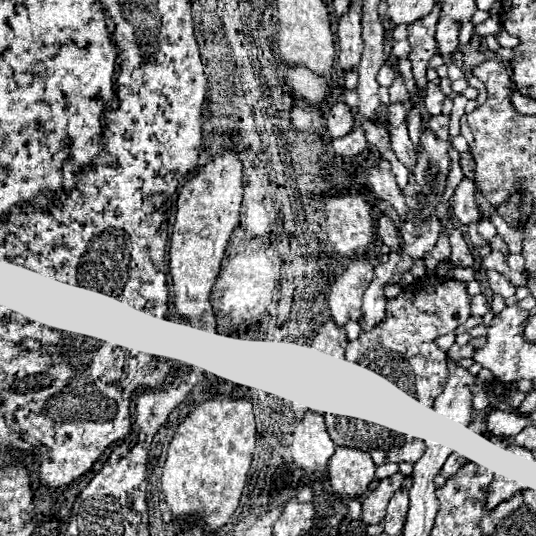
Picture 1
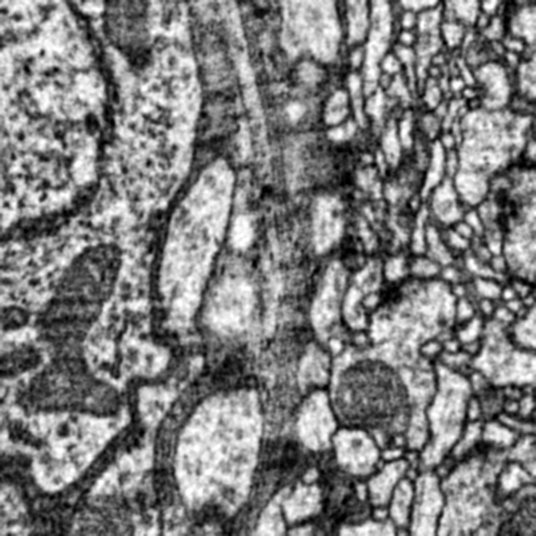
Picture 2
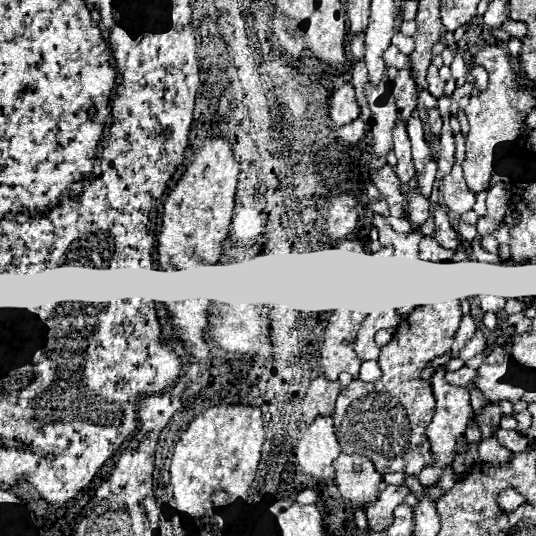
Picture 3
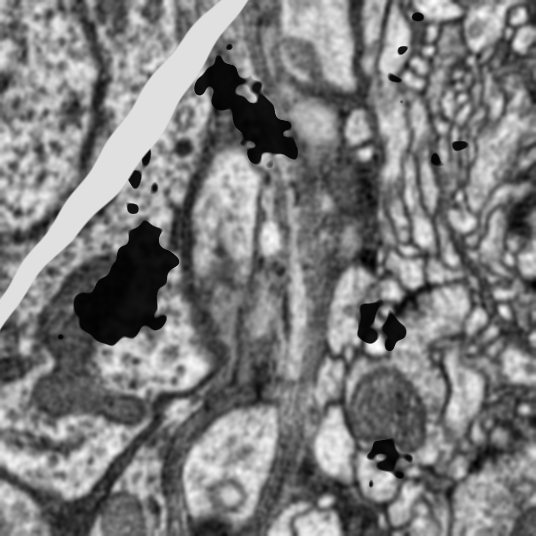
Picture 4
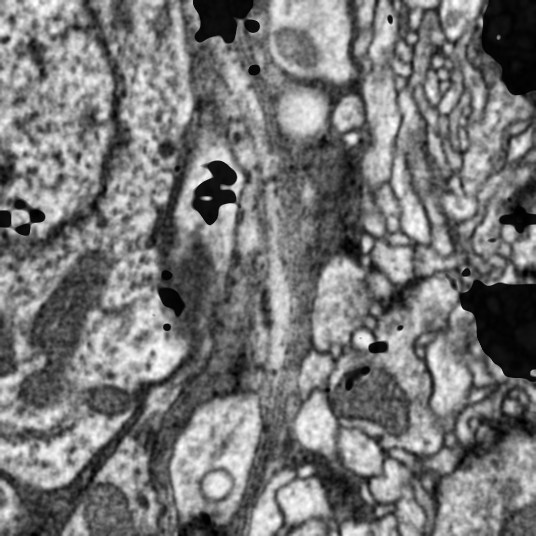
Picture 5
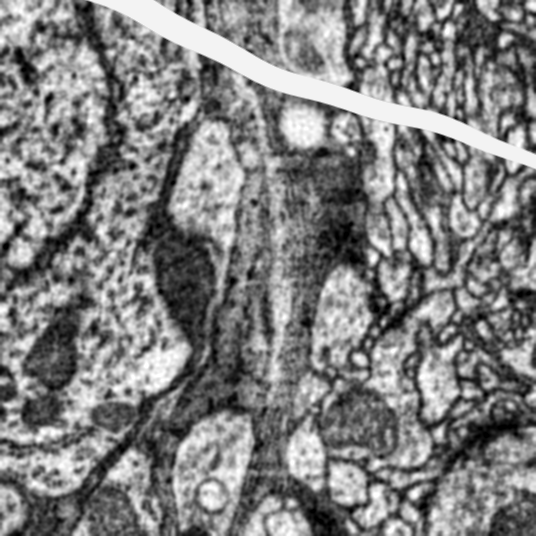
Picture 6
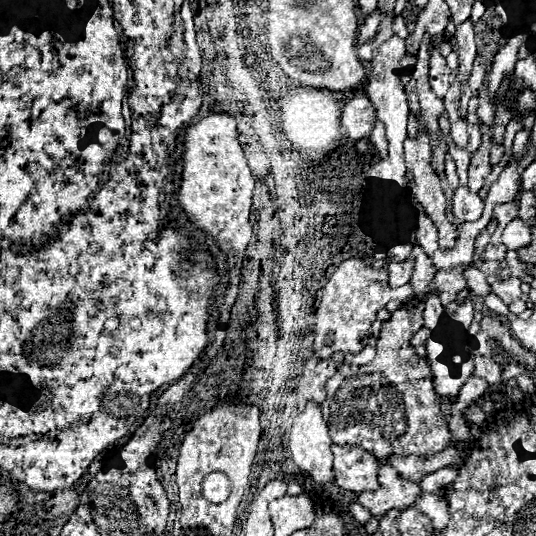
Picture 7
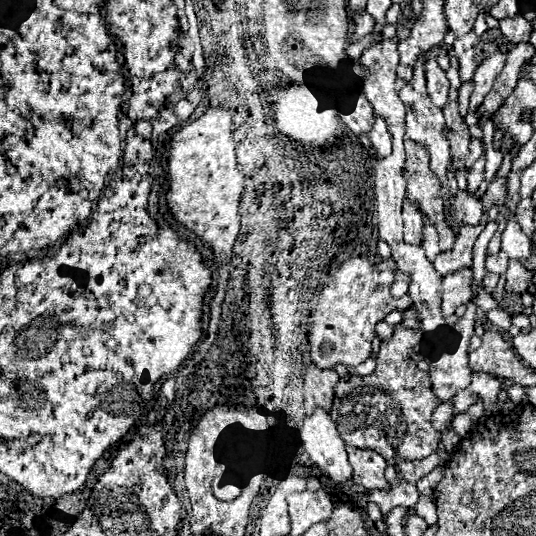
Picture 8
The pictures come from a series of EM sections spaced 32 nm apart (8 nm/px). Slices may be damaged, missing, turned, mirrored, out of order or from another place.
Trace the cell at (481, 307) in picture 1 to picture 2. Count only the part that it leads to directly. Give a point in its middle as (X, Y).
(465, 308)

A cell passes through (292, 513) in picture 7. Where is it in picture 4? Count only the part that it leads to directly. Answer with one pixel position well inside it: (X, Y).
(322, 532)

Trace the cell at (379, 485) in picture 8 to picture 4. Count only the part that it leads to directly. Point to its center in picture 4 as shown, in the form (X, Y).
(378, 480)

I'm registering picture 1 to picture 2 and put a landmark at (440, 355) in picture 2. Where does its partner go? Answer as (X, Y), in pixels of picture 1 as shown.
(451, 347)

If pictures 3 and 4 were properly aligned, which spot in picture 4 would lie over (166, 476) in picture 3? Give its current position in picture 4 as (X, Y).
(177, 472)

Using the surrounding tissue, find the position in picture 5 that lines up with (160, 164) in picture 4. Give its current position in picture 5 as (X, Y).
(145, 164)

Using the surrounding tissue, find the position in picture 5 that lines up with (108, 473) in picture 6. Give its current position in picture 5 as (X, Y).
(103, 465)

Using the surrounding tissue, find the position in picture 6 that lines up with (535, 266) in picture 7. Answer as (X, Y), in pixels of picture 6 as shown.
(530, 290)

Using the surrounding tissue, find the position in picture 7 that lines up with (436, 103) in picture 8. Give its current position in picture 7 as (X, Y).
(438, 93)

